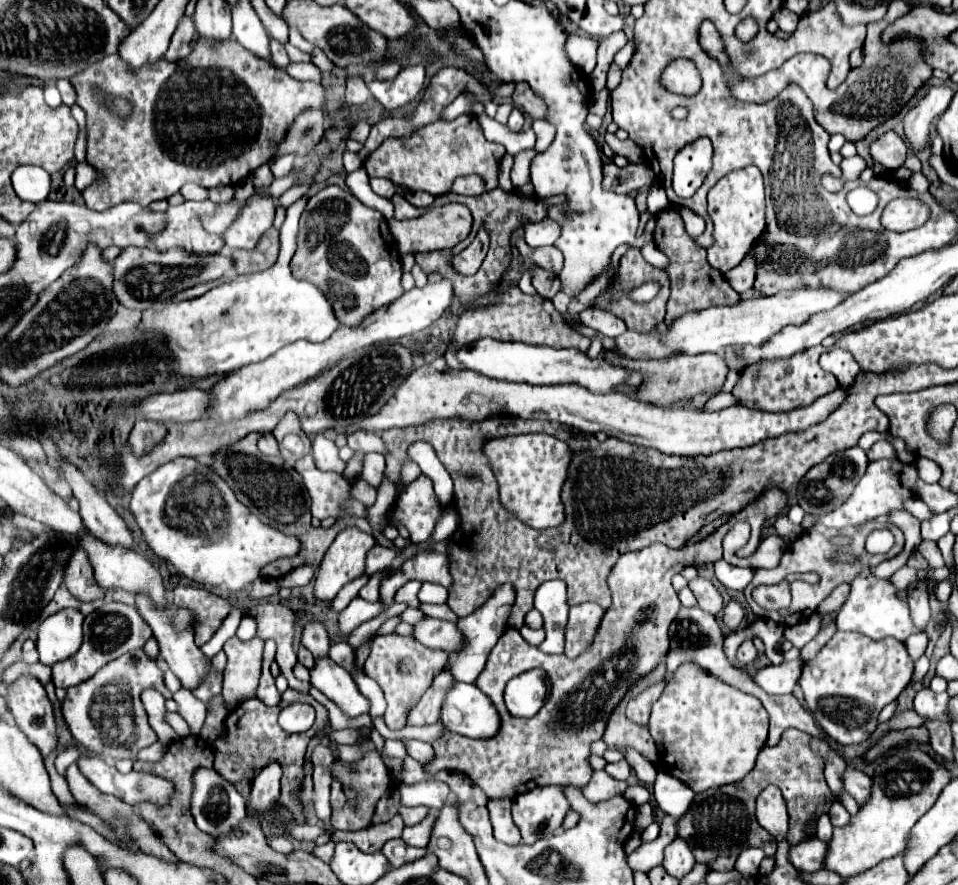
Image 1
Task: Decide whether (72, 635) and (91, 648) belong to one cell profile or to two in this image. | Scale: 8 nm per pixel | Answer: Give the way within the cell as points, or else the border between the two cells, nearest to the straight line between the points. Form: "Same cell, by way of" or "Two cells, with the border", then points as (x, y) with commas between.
Two cells, with the border (51, 666), (58, 661), (72, 657), (80, 649), (83, 643), (83, 622), (85, 616)

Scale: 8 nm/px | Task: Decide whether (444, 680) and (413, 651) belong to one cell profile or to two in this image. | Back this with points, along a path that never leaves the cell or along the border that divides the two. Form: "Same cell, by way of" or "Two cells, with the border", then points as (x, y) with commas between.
Two cells, with the border (406, 726), (407, 716), (413, 709), (413, 706), (417, 705), (425, 690), (428, 690), (434, 679), (445, 670)

